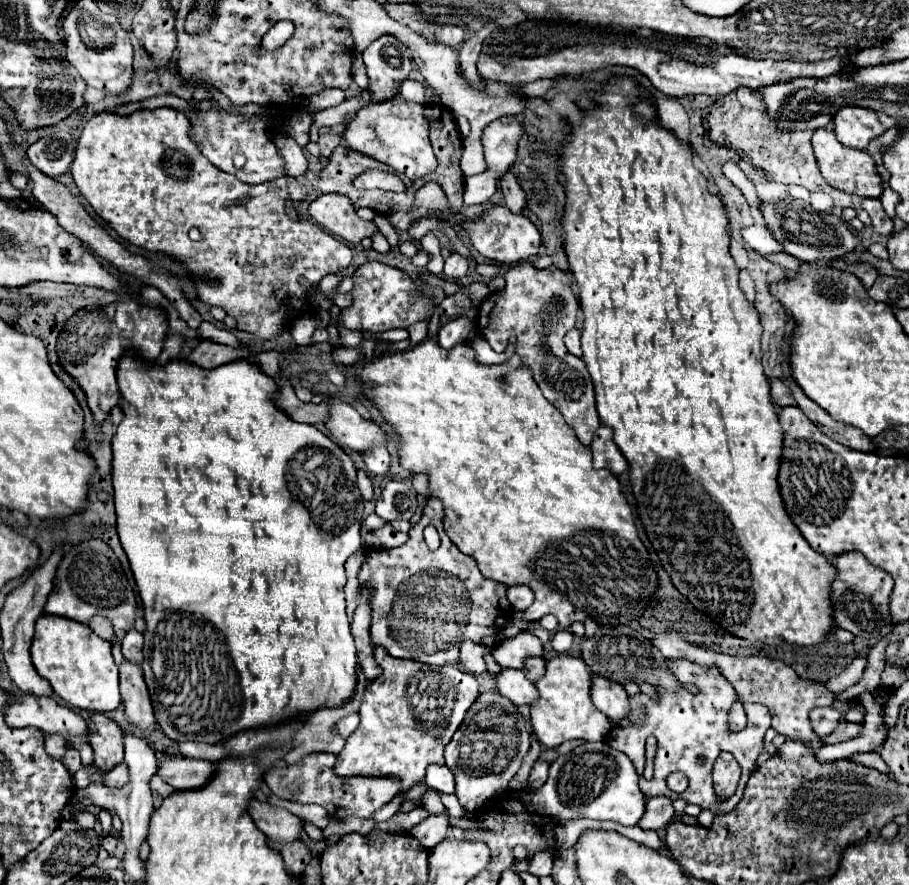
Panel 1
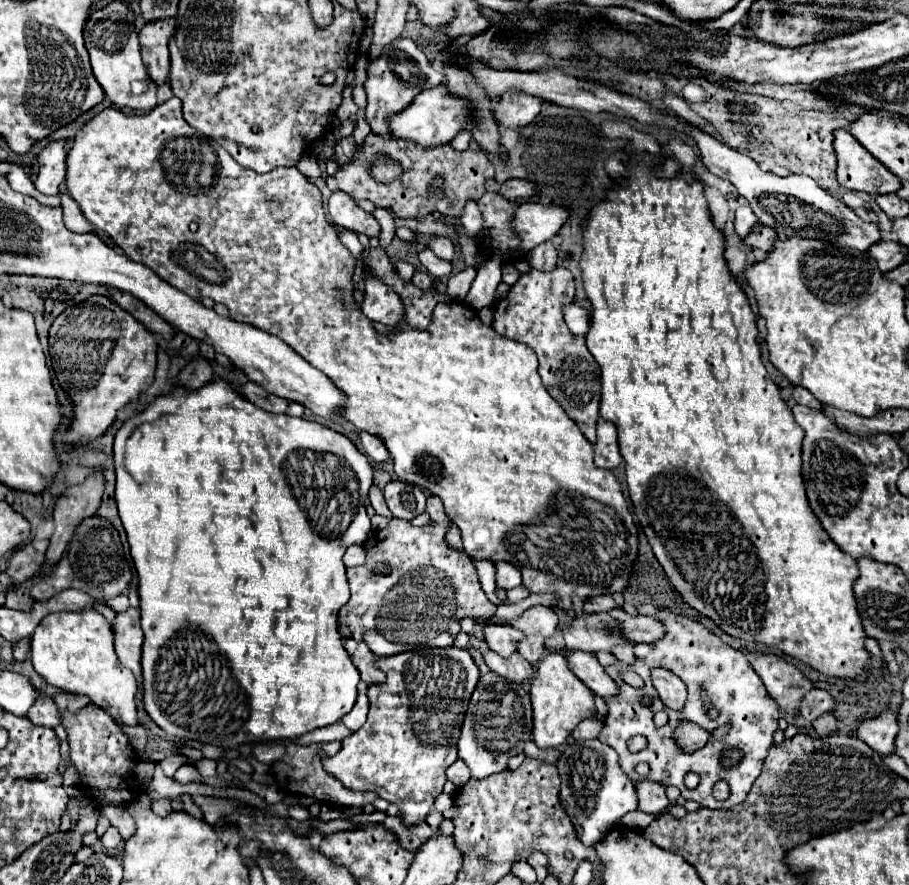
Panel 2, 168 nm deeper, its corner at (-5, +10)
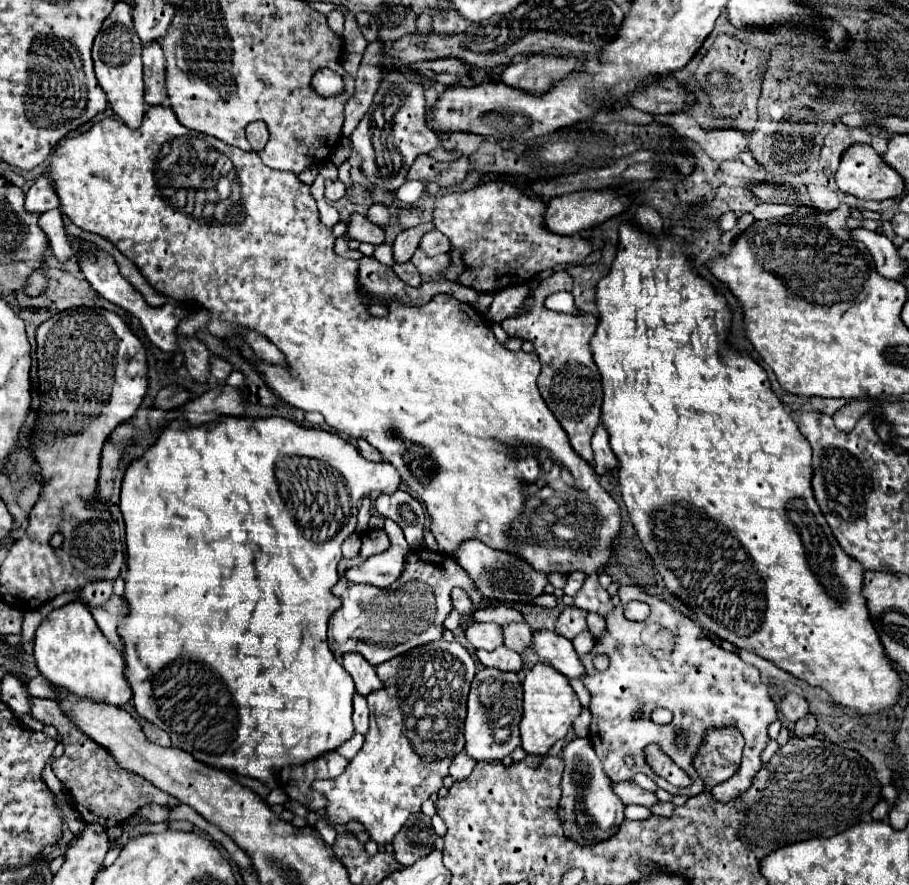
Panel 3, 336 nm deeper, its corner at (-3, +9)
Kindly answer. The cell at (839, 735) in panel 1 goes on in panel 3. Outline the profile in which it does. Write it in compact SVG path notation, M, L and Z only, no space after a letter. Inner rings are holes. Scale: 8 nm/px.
M807 715L807 717L803 717L803 719L799 719L797 723L795 723L795 735L797 737L809 737L809 735L815 735L815 731L817 731L817 719L813 717L813 715Z

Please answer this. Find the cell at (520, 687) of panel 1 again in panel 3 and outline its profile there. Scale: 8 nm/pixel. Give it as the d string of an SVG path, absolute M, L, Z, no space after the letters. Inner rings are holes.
M497 647L495 651L477 651L475 655L485 667L495 667L499 671L515 671L515 673L523 669L521 655L507 647Z

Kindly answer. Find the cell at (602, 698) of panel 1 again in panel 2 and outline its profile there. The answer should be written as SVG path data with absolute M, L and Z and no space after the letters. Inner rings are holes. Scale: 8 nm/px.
M565 648L565 656L567 656L569 670L579 680L583 680L585 686L591 688L595 694L613 696L613 692L617 692L617 684L613 684L613 680L607 676L607 672L603 670L603 666L597 662L593 654Z

